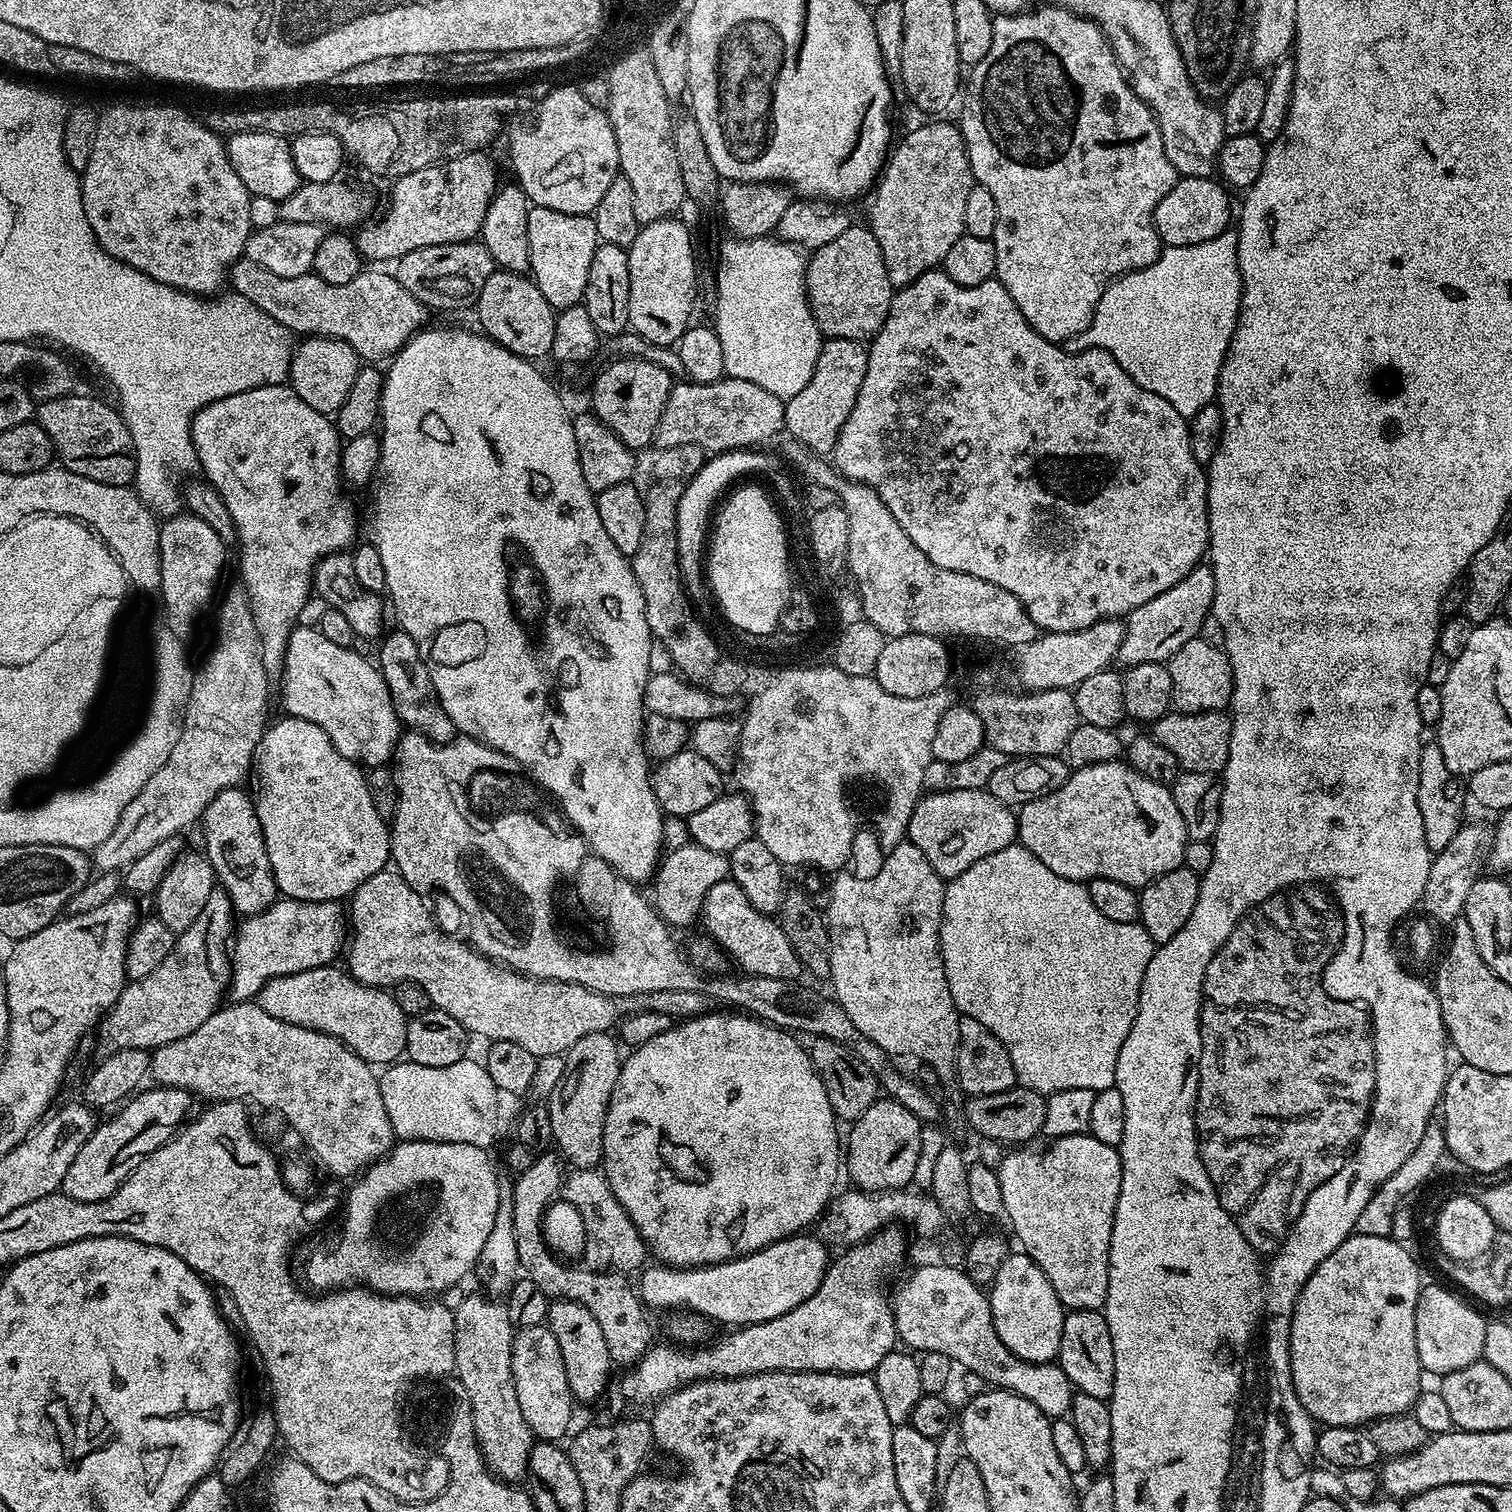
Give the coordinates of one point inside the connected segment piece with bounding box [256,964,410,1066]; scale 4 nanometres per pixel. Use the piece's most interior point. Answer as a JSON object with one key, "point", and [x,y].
{"point":[327,999]}

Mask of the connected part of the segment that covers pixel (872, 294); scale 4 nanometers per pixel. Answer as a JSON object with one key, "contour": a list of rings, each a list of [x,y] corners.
{"contour":[[[867,226],[848,228],[846,234],[838,234],[834,242],[815,249],[807,257],[802,288],[803,291],[808,291],[808,304],[812,307],[810,315],[825,337],[837,336],[861,342],[876,335],[890,310],[890,302],[894,295],[892,283],[886,274],[886,262],[882,258],[882,250],[871,228]]]}

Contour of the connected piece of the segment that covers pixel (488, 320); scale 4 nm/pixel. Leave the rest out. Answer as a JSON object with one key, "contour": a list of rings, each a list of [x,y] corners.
{"contour":[[[493,270],[490,278],[486,278],[486,286],[482,286],[482,294],[478,294],[475,312],[480,319],[479,327],[483,335],[489,336],[515,356],[535,361],[536,356],[547,357],[551,353],[557,309],[552,308],[546,298],[542,298],[542,290],[538,290],[536,281],[527,275]]]}

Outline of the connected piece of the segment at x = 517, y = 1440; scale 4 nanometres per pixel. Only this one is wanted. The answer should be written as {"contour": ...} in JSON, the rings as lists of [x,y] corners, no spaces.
{"contour":[[[487,1295],[468,1296],[454,1308],[454,1358],[456,1367],[454,1376],[460,1379],[464,1392],[468,1395],[466,1408],[472,1411],[472,1432],[484,1465],[497,1480],[520,1482],[528,1475],[528,1459],[532,1453],[534,1437],[522,1418],[522,1406],[518,1406],[518,1390],[514,1390],[512,1377],[512,1337],[514,1329],[508,1317],[507,1303]]]}

